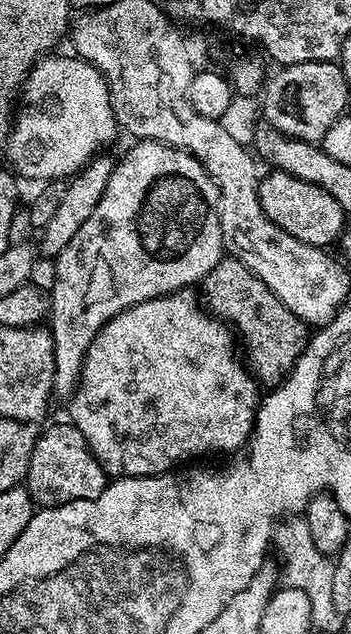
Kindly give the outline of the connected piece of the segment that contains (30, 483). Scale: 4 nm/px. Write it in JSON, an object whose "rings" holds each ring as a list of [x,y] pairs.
{"rings":[[[58,423],[47,431],[43,430],[35,439],[24,486],[39,508],[59,507],[81,499],[95,499],[100,497],[100,493],[104,493],[107,482],[105,469],[90,451],[84,433],[80,433],[80,429],[76,429],[73,423]]]}

